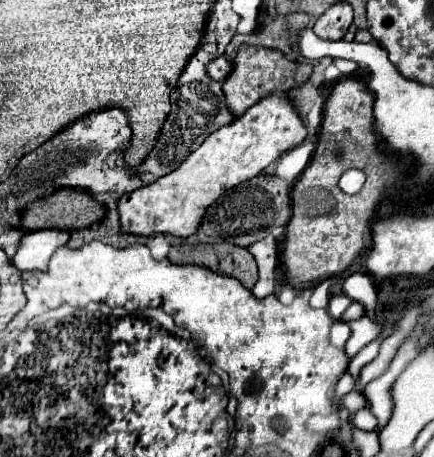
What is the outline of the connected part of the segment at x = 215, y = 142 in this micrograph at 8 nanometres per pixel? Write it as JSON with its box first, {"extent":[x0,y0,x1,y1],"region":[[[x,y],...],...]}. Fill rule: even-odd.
{"extent":[118,95,306,237],"region":[[[268,95],[254,103],[230,125],[220,127],[172,173],[158,181],[126,193],[118,201],[120,231],[128,235],[174,235],[190,237],[198,231],[206,209],[230,187],[256,177],[282,153],[306,139],[306,127],[290,99]]]}

